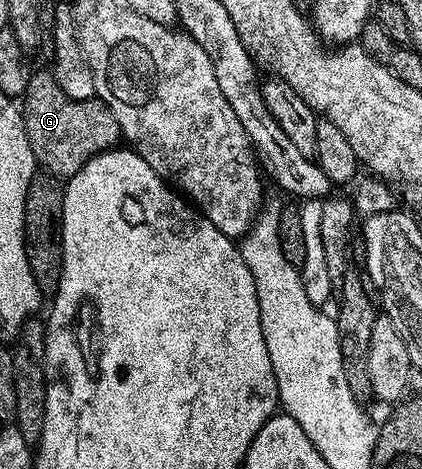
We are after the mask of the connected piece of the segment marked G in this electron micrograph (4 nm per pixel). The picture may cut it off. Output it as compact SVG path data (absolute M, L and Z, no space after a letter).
M47 69L33 71L29 75L26 92L20 98L20 107L23 123L26 126L27 140L30 141L30 148L35 154L37 165L52 174L53 177L62 180L67 180L75 175L78 168L82 168L82 164L86 164L86 160L90 160L94 155L113 149L122 138L118 120L114 120L106 103L97 97L90 100L70 100L58 88L56 78Z

